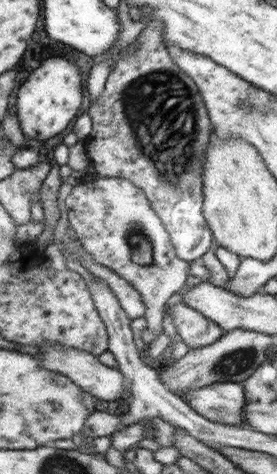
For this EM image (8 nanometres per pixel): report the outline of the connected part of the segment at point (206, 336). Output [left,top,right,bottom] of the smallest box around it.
[165,302,224,349]

